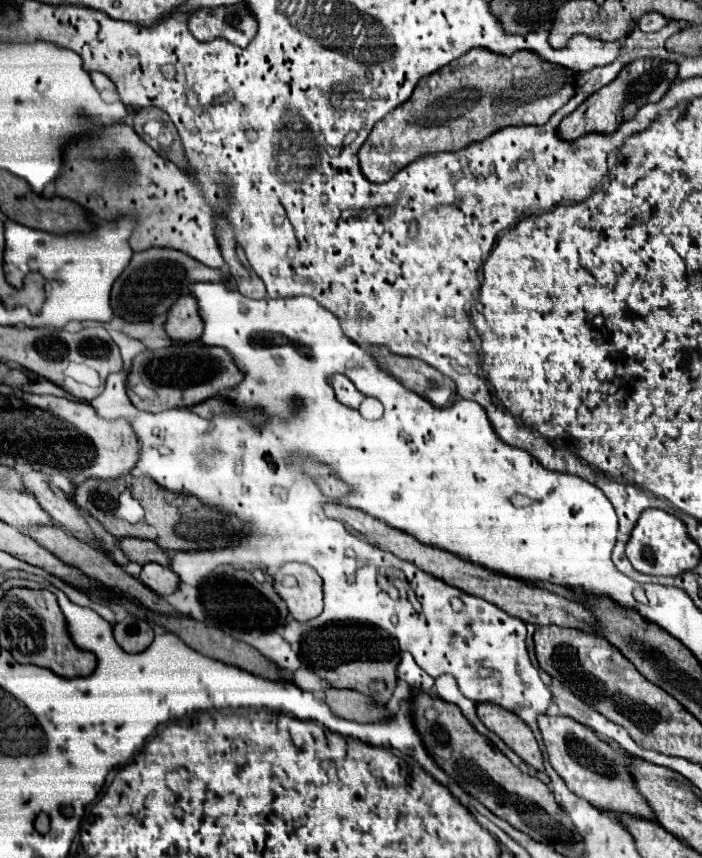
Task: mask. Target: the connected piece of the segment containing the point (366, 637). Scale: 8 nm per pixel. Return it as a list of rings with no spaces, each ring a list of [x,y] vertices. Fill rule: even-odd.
[[[333,622],[305,632],[301,636],[301,658],[333,688],[353,688],[357,692],[365,692],[379,704],[389,702],[397,682],[395,672],[401,662],[399,646],[393,636],[375,626],[359,622]]]

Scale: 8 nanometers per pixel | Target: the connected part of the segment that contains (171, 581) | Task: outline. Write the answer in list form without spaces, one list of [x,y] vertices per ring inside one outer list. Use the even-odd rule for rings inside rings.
[[[145,564],[139,578],[159,596],[169,596],[179,590],[179,576],[171,568],[161,564]]]

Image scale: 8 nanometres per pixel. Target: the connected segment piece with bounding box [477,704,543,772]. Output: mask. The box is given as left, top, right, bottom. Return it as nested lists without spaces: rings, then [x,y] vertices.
[[[477,704],[479,720],[495,732],[517,756],[521,756],[529,766],[543,772],[543,756],[531,728],[513,712],[497,704]]]

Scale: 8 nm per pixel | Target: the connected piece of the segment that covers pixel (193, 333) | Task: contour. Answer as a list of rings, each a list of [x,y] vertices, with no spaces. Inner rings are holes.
[[[193,296],[179,298],[167,316],[165,332],[173,342],[197,342],[203,332],[203,320],[199,318],[199,308]]]

